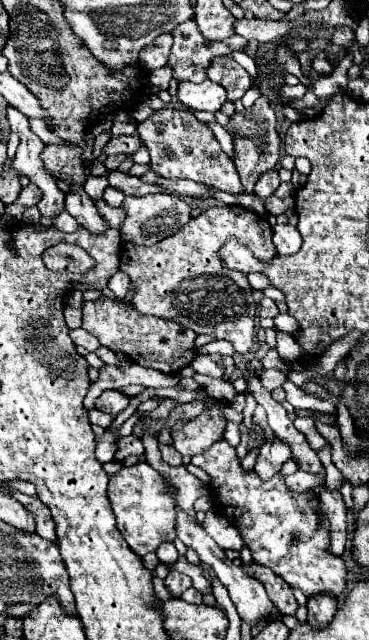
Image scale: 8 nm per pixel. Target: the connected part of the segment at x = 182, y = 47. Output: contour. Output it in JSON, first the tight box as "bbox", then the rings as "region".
{"bbox":[169,20,245,82],"region":[[[193,20],[179,24],[179,28],[175,28],[171,34],[173,46],[169,66],[173,66],[173,78],[177,80],[203,82],[207,78],[205,68],[207,64],[211,64],[211,58],[229,54],[233,50],[243,50],[245,46],[243,36],[237,34],[225,42],[207,42]]]}

